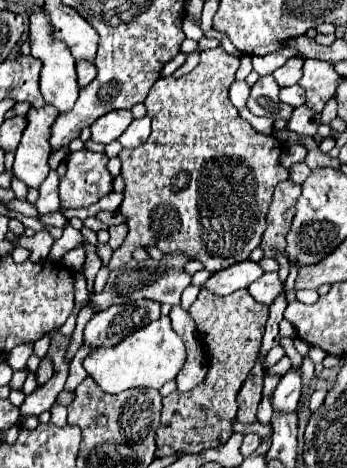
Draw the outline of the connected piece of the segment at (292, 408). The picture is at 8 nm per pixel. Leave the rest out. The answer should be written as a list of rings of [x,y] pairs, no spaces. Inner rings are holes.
[[[288,370],[278,382],[278,388],[274,390],[272,396],[272,408],[274,412],[296,412],[298,400],[300,400],[300,390],[302,390],[302,380],[300,380],[300,370]]]

